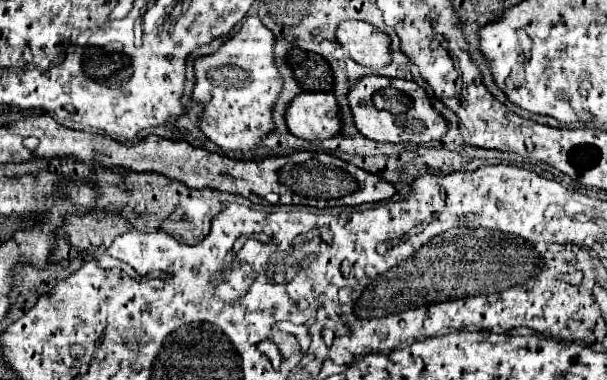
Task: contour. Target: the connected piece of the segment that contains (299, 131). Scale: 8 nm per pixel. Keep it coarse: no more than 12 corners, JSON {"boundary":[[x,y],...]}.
{"boundary":[[296,95],[288,131],[330,139],[342,119],[334,95]]}

